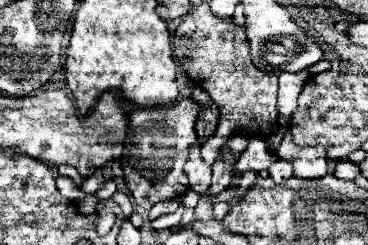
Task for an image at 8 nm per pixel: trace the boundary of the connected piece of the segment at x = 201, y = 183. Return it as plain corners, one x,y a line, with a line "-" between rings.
195,144
189,148
189,160
185,162
185,174
189,178
191,188
197,194
203,194
209,190
209,184
211,184
211,166
203,164
203,160
199,158
199,150
201,150
201,144

